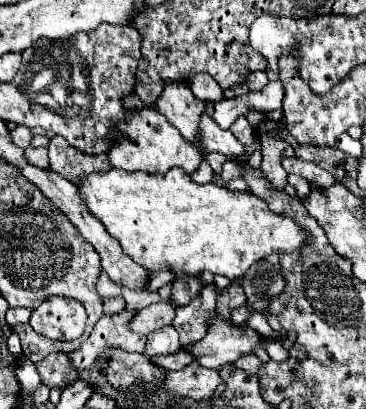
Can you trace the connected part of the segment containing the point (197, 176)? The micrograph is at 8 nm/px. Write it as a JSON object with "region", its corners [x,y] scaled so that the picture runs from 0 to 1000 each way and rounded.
{"region":[[[552,394],[552,403],[541,403],[541,413],[525,423],[525,438],[536,447],[574,447],[579,443],[579,428],[585,428],[585,418],[568,403],[568,394]]]}

